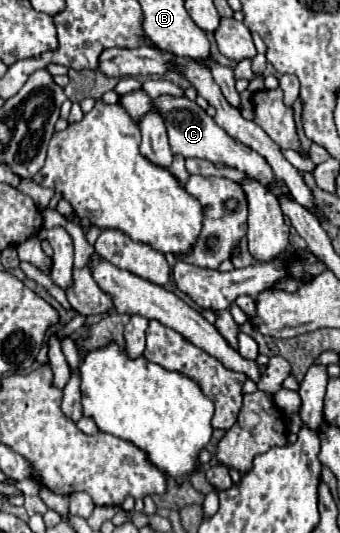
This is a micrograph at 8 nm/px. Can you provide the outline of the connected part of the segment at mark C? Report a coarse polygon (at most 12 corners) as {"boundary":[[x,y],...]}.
{"boundary":[[120,95],[134,123],[160,111],[172,153],[274,181],[264,157],[188,97]]}

